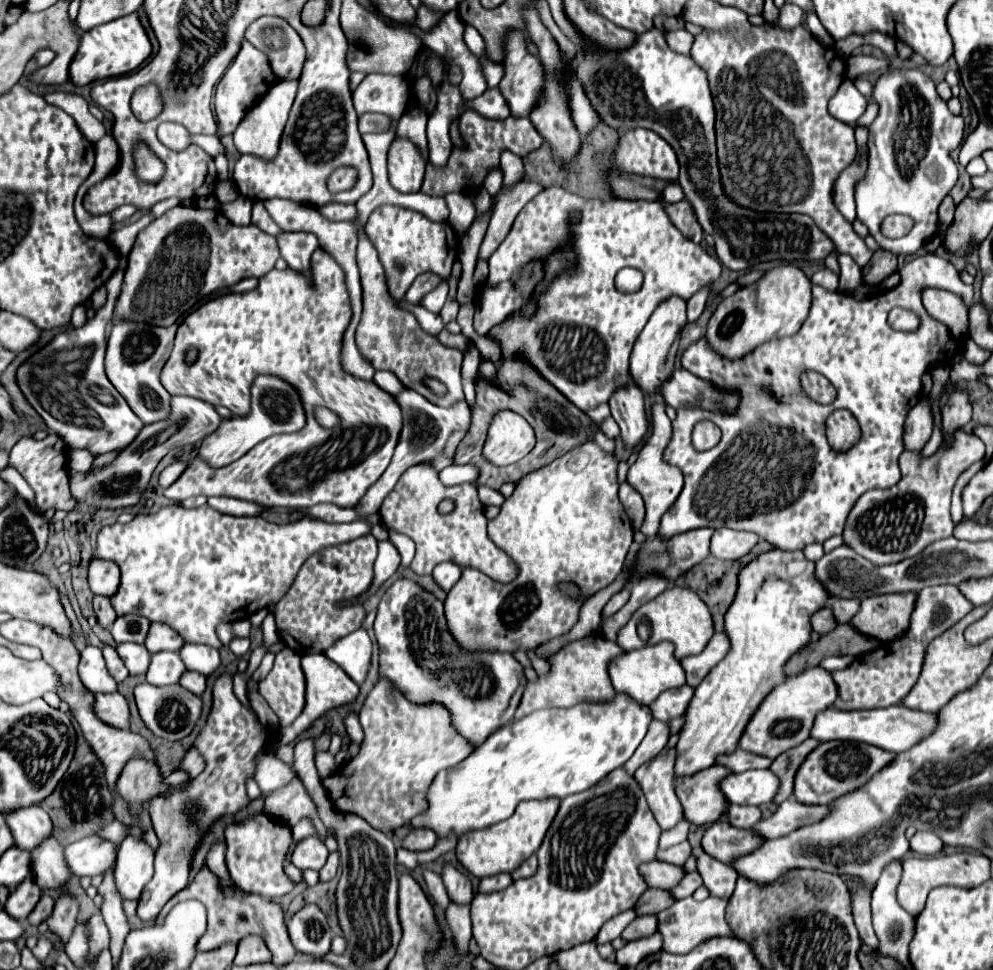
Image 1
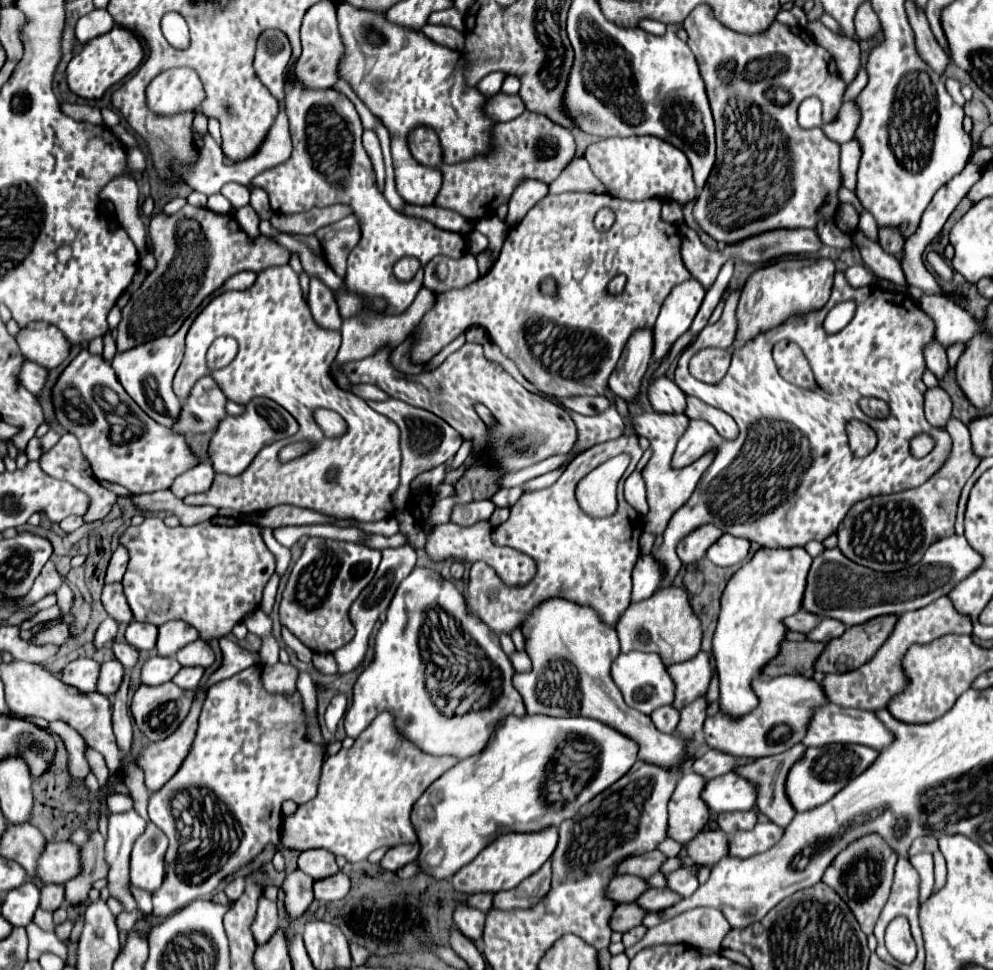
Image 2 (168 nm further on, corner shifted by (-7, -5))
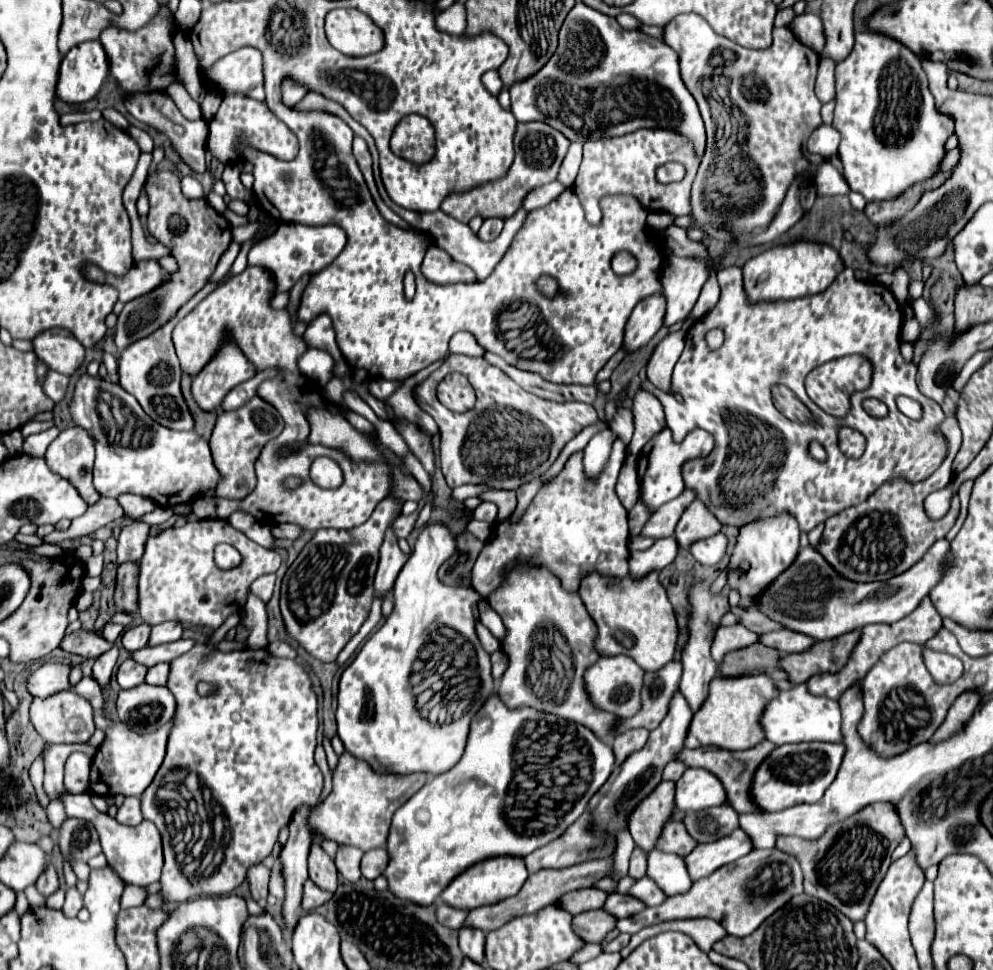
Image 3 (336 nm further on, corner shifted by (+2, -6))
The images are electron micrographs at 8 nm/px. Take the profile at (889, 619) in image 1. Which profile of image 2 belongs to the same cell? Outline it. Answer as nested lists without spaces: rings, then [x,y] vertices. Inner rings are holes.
[[[885,615],[875,617],[873,621],[867,621],[863,625],[849,627],[841,637],[825,645],[823,653],[815,661],[815,671],[847,673],[859,669],[861,665],[871,661],[875,651],[887,641],[895,621],[895,615]]]

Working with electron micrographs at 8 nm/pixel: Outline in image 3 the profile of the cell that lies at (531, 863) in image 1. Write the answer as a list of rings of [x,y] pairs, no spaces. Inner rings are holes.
[[[612,854],[606,856],[606,858],[588,860],[588,862],[582,862],[582,864],[576,864],[576,866],[568,866],[568,868],[560,868],[560,870],[538,870],[538,872],[534,872],[534,874],[528,876],[526,884],[522,886],[522,890],[516,896],[510,896],[510,898],[506,898],[502,902],[490,904],[490,906],[480,906],[480,908],[470,910],[470,914],[468,914],[468,918],[466,918],[464,924],[472,926],[472,928],[480,928],[484,932],[496,930],[498,926],[504,926],[512,918],[518,918],[518,916],[524,916],[524,914],[540,910],[542,906],[546,906],[546,904],[562,898],[562,894],[566,894],[566,892],[594,886],[598,880],[602,880],[606,876],[610,878],[612,872],[614,872],[614,856]]]

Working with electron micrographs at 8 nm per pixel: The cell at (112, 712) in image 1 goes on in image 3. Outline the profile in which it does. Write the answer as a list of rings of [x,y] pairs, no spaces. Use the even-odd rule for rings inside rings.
[[[74,690],[58,692],[48,698],[34,698],[30,704],[30,722],[36,732],[52,744],[72,744],[72,742],[88,742],[96,730],[94,726],[94,710],[90,702],[78,696]]]

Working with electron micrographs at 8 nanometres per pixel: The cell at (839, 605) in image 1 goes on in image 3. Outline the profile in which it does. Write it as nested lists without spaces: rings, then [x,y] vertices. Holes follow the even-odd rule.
[[[786,628],[770,632],[770,634],[760,634],[760,642],[780,650],[782,654],[786,654],[786,652],[806,652],[806,650],[810,650],[810,646],[816,644],[814,638],[800,634],[800,632],[794,632],[794,630],[786,630]]]

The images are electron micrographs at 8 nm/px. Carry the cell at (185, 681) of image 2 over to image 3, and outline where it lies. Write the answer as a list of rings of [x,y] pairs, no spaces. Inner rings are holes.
[[[158,664],[148,670],[146,682],[154,686],[166,686],[168,684],[168,674],[170,674],[170,664]]]

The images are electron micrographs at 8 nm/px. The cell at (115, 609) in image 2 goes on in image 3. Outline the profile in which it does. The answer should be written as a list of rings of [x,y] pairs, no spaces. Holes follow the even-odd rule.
[[[126,562],[122,566],[118,566],[116,572],[116,590],[114,590],[114,604],[120,612],[126,614],[136,614],[138,606],[136,606],[136,590],[134,590],[134,570],[136,570],[136,562]]]

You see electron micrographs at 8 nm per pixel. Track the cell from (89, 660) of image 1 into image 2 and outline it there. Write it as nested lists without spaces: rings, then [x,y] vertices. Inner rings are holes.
[[[79,657],[75,661],[69,661],[59,675],[59,679],[65,685],[71,685],[79,691],[95,691],[97,677],[99,677],[99,663],[89,657]]]

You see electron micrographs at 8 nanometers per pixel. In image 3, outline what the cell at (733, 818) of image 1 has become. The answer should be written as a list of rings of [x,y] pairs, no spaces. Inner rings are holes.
[[[722,804],[718,808],[690,812],[684,818],[686,830],[698,840],[698,842],[714,842],[732,830],[738,828],[740,814],[730,806]]]

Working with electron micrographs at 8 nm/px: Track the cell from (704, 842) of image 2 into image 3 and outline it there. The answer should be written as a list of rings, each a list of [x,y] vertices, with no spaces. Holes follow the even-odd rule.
[[[678,820],[670,822],[662,834],[662,838],[658,840],[656,850],[660,852],[672,852],[678,856],[686,856],[690,854],[694,848],[698,846],[698,842],[686,832],[686,826]]]

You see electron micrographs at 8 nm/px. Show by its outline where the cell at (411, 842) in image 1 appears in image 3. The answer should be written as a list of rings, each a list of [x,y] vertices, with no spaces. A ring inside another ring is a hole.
[[[376,848],[376,850],[370,850],[362,856],[362,876],[368,878],[368,880],[374,880],[378,878],[380,874],[384,874],[386,866],[390,862],[390,856],[388,856],[388,850],[384,848]]]

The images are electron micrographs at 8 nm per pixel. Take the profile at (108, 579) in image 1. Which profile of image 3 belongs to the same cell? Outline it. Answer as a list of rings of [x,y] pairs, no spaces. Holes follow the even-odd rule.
[[[132,522],[122,528],[122,532],[118,536],[116,566],[124,564],[124,562],[136,562],[138,558],[142,558],[142,550],[144,550],[148,532],[150,532],[150,526],[144,522]]]

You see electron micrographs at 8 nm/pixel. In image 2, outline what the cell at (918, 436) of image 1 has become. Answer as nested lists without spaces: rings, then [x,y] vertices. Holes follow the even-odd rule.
[[[931,387],[925,393],[925,415],[935,427],[943,427],[951,417],[951,397],[943,387]]]

